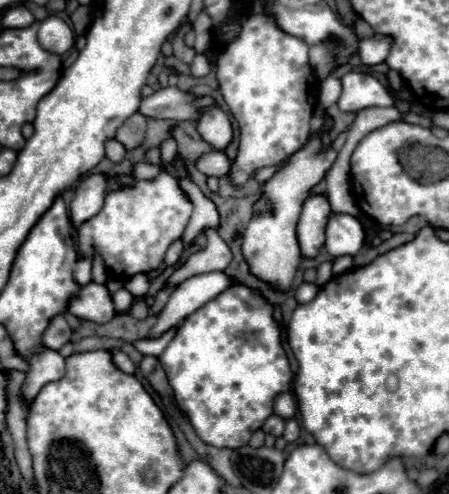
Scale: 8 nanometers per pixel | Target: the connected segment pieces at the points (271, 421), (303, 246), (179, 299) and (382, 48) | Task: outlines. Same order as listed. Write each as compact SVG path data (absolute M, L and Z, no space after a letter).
M272 415L272 417L268 417L268 421L264 423L262 429L264 429L266 433L274 435L274 437L280 437L282 431L284 431L284 419L278 417L278 415Z
M324 195L308 197L296 229L302 257L314 259L320 253L324 245L324 229L328 223L328 215L330 215L330 205Z
M222 271L194 275L186 279L172 291L166 307L158 315L158 323L152 327L150 337L158 337L168 329L178 327L180 321L184 321L190 313L194 313L198 307L220 295L230 285L232 279Z
M374 35L370 39L362 39L358 45L358 57L364 65L378 65L390 53L390 39L384 35Z

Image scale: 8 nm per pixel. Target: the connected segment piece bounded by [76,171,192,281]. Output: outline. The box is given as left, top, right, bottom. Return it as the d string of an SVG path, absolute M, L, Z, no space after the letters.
M162 171L154 181L138 181L134 187L108 193L102 211L80 225L76 235L78 249L84 257L92 259L96 245L112 277L126 281L132 275L148 273L162 263L170 243L182 237L190 213L192 203L178 187L176 179Z

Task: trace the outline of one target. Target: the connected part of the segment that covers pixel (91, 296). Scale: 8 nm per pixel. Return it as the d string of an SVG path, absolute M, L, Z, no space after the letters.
M94 281L82 287L80 295L70 301L68 311L72 315L80 315L82 319L96 321L96 323L106 323L116 315L106 285Z

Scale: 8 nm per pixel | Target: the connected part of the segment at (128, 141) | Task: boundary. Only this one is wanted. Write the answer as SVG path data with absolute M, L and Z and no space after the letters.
M134 113L116 133L116 141L120 141L126 149L136 149L144 143L146 137L146 117Z

